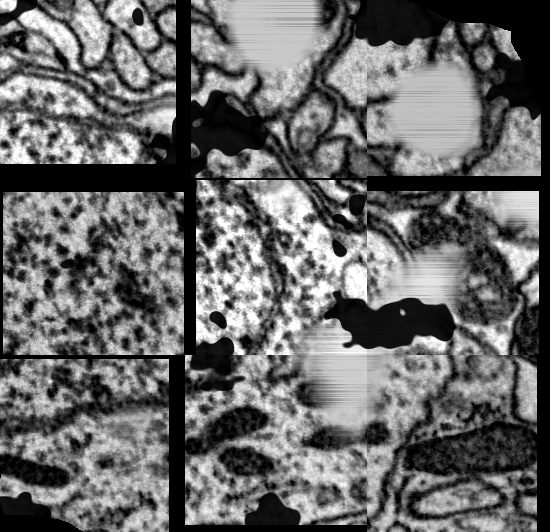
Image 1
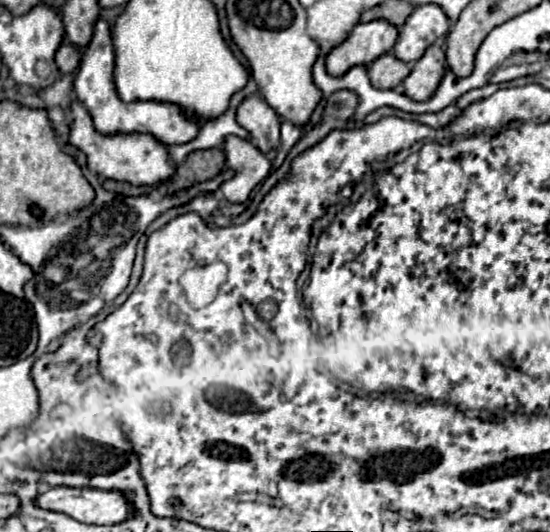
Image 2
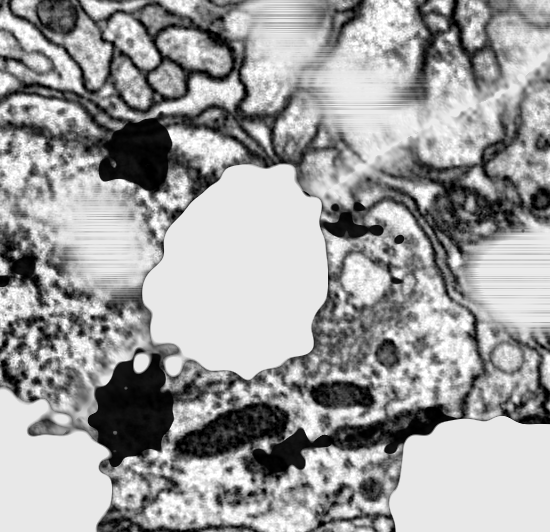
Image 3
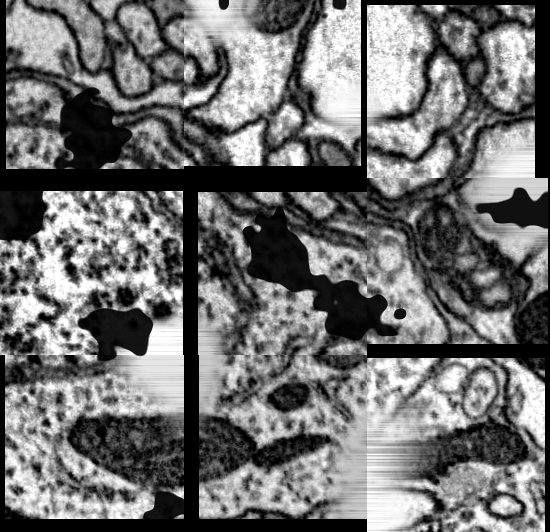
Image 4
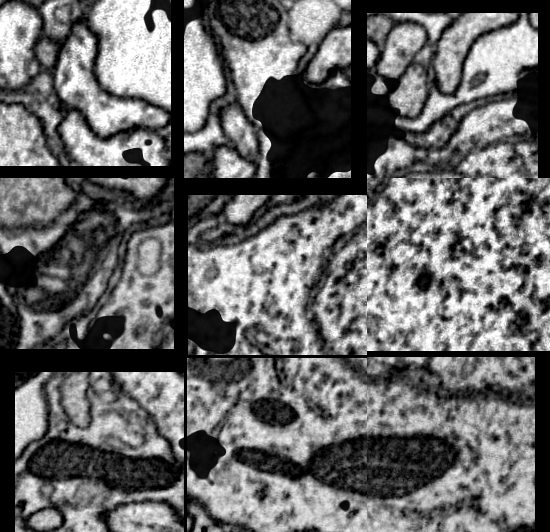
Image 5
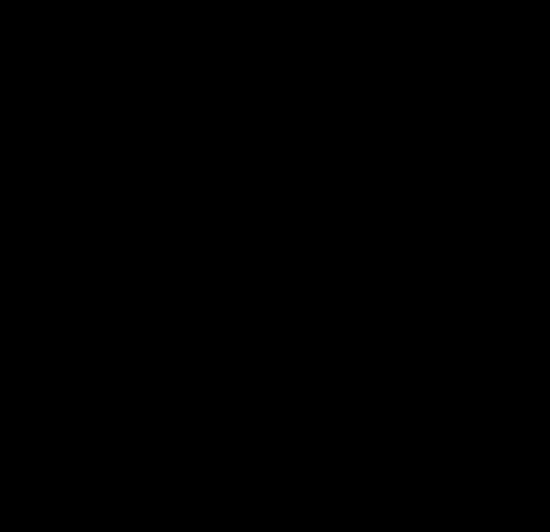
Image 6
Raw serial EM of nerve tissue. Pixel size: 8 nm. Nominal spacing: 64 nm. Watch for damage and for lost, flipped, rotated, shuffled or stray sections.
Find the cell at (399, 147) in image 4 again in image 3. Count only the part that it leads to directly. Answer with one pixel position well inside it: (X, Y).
(449, 83)

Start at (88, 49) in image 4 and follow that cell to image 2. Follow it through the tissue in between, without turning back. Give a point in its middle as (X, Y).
(493, 6)

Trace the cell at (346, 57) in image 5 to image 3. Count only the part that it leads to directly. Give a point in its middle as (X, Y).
(197, 51)

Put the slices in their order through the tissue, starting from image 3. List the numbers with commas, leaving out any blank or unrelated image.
3, 1, 2, 5, 4

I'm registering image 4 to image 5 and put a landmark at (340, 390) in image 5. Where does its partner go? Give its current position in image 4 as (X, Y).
(227, 373)

